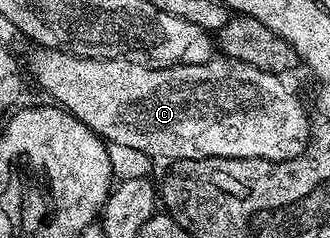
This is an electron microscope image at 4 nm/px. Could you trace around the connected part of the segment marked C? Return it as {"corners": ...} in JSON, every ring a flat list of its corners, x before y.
{"corners":[[42,47,32,48,31,53,31,73,35,76,35,81,48,93,50,100,58,105,60,109,67,110,68,113,85,123,104,142,112,146,120,145,123,149,136,149,139,153,144,153,147,157,164,157,164,162,180,161,181,159,209,159,210,157,256,157,266,161,292,161,297,155,304,153,311,140,313,124,307,118,307,113,303,110,303,105,299,102,299,97,291,93,291,89,286,85,282,76,275,76,265,70,259,70,247,62,224,59,222,56,212,56,211,60,201,65,171,65,163,68,150,68,145,65,138,65,136,62,123,61,117,58,83,58,75,54,63,53,61,50,47,49]]}

